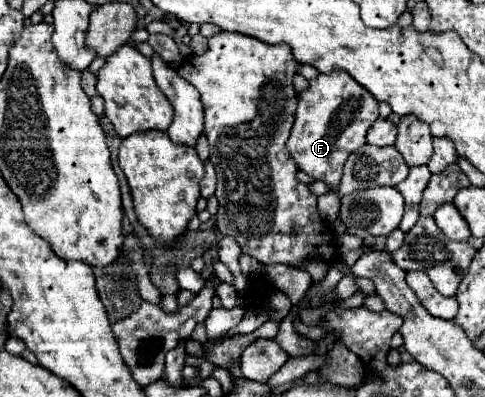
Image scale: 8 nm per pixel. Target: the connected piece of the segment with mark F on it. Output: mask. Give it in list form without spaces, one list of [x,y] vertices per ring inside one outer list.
[[[332,70],[310,80],[310,88],[300,94],[296,120],[286,142],[296,166],[330,186],[330,192],[338,192],[342,180],[342,168],[348,154],[366,144],[366,132],[378,118],[378,100],[362,88],[346,70]]]

